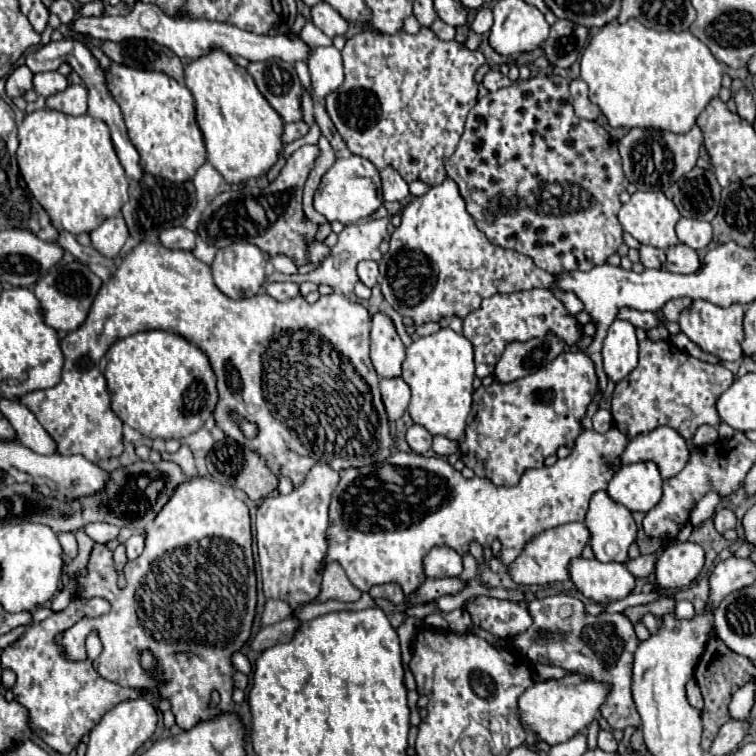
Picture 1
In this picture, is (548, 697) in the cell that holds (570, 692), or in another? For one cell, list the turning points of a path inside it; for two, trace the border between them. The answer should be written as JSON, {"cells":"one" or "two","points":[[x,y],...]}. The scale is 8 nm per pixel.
{"cells":"one","points":[[554,694]]}

